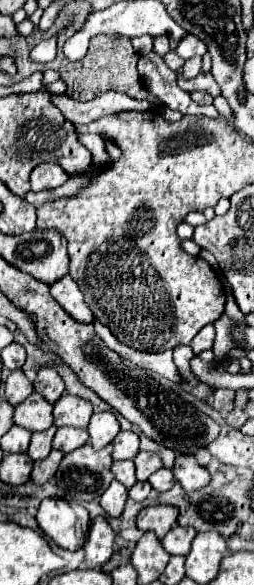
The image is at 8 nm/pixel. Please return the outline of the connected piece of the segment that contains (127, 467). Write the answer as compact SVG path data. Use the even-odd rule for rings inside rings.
M121 460L121 462L113 462L113 474L115 474L115 478L121 482L121 484L125 484L127 488L131 488L137 480L135 480L135 466L133 466L133 462L131 460Z

